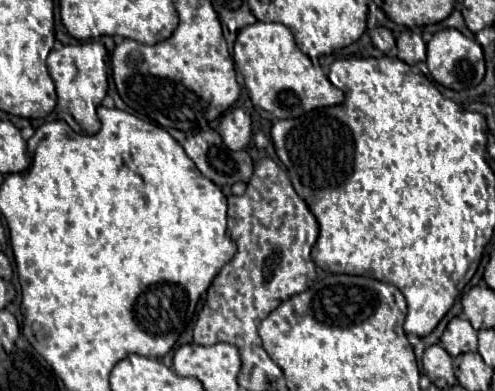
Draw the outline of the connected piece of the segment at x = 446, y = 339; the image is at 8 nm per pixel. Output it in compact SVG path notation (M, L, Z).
M457 316L447 324L447 330L441 336L441 346L451 354L451 358L465 352L477 352L477 330L465 316Z

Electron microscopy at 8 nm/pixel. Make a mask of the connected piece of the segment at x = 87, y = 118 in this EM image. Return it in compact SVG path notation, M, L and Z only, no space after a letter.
M85 42L51 50L47 58L47 70L57 90L57 110L61 118L77 134L95 134L101 128L97 118L97 106L107 94L107 50L101 42Z

